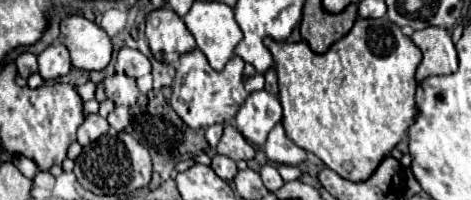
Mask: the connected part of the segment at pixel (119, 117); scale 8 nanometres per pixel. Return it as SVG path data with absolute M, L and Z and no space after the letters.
M115 105L115 109L109 113L107 121L109 121L109 125L113 129L117 129L119 132L123 131L127 127L127 123L129 123L129 109L123 107L123 105Z

